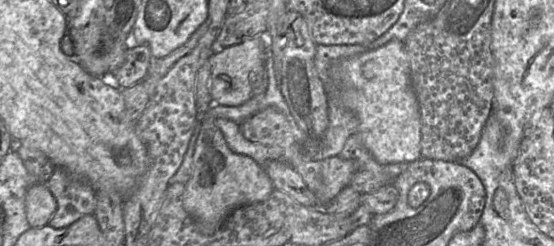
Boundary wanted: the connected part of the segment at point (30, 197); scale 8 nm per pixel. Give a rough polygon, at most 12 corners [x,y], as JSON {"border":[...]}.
{"border":[[46,183],[28,189],[31,228],[47,225],[57,209]]}

